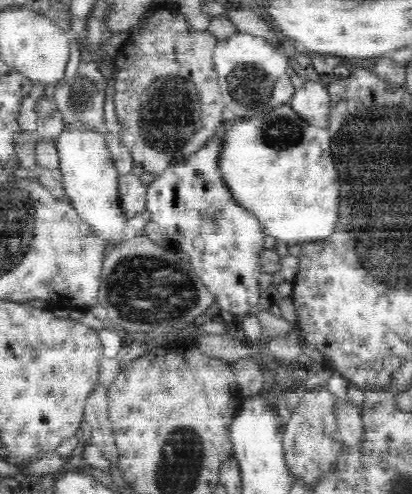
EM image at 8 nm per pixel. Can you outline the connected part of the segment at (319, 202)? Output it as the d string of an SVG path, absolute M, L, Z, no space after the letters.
M286 105L254 118L235 120L227 132L226 141L220 164L227 185L239 204L251 209L263 222L267 236L286 245L302 245L333 235L341 215L341 185L328 128L308 124L290 105Z

